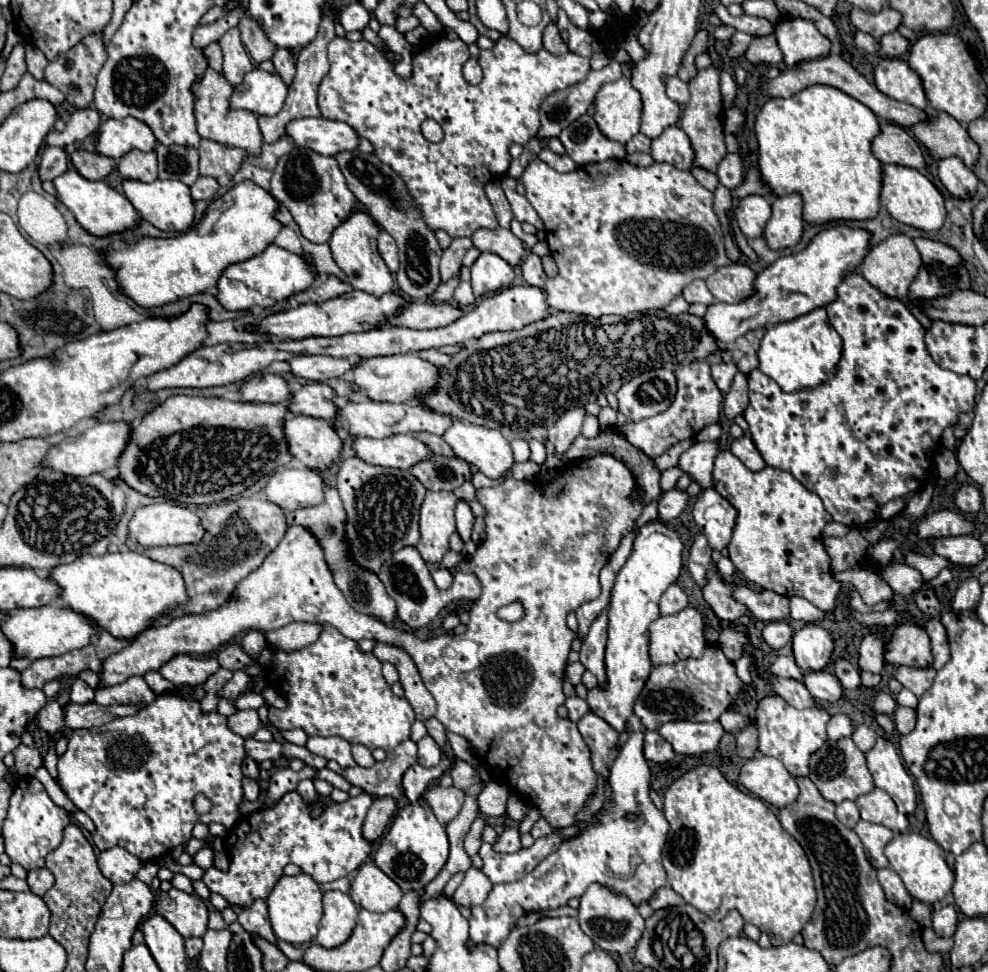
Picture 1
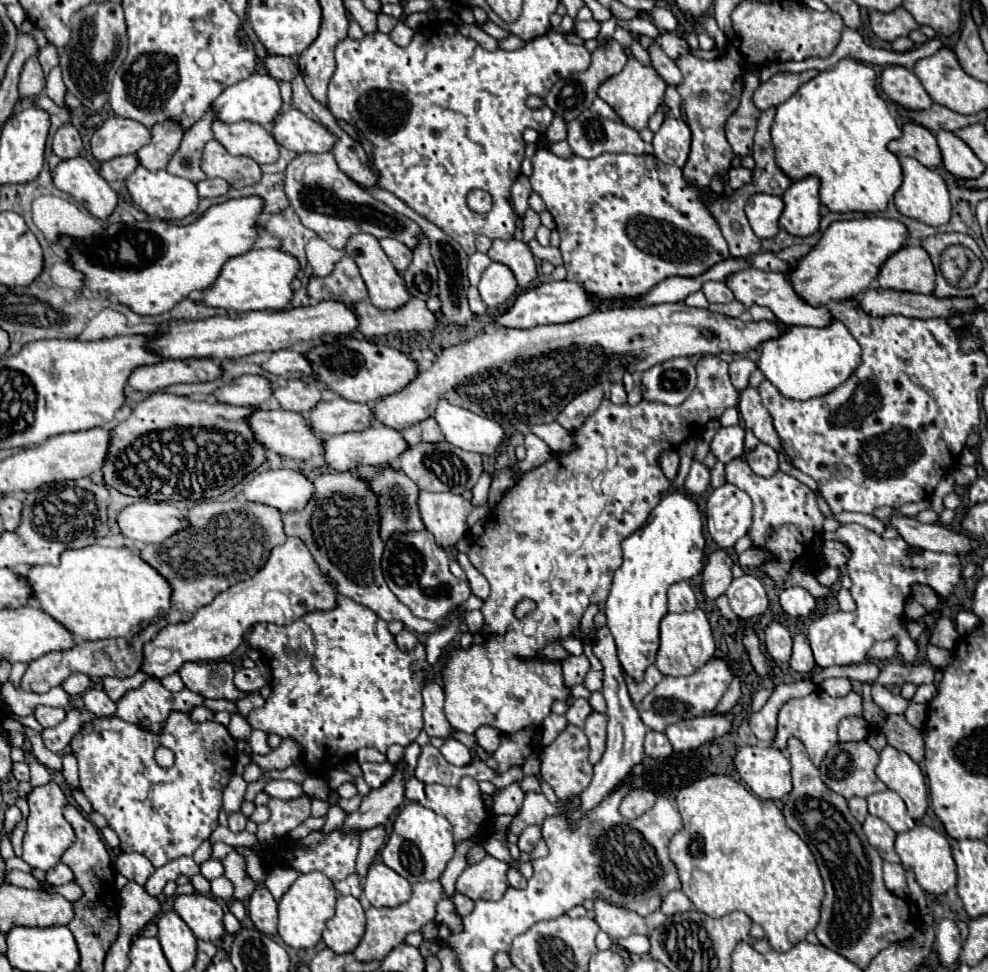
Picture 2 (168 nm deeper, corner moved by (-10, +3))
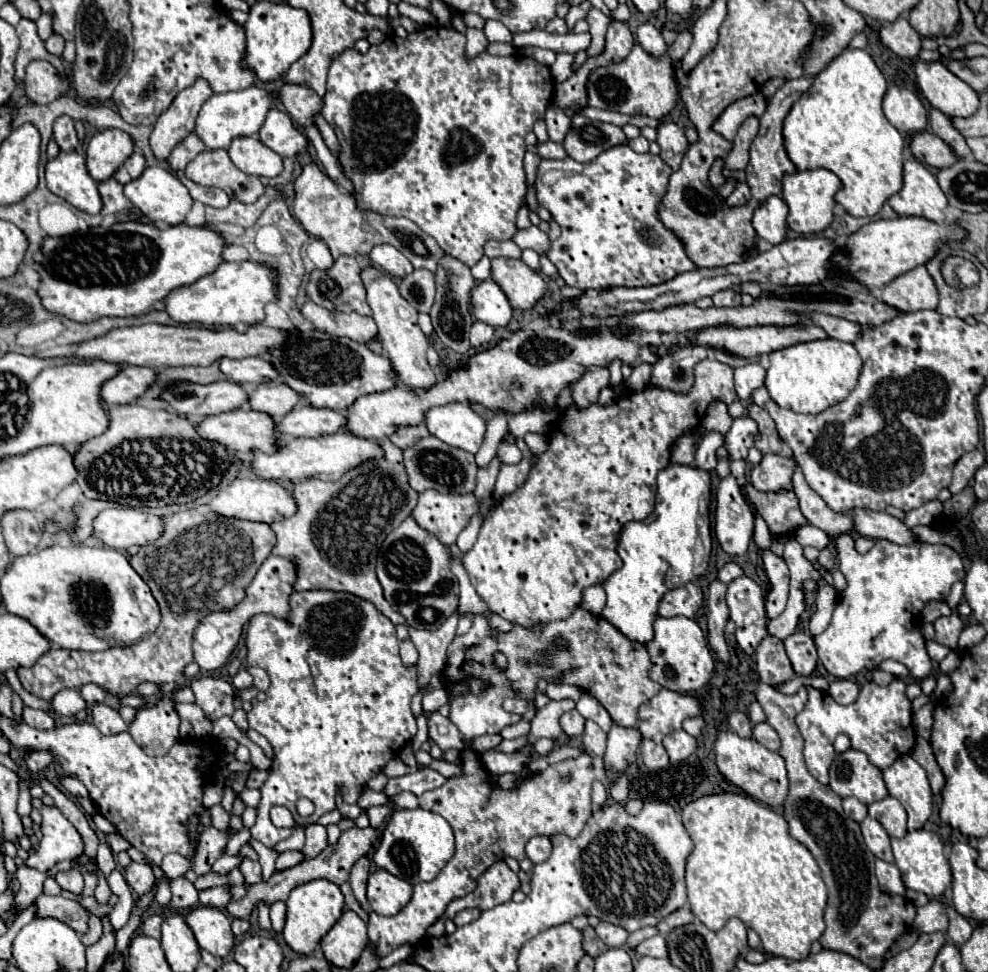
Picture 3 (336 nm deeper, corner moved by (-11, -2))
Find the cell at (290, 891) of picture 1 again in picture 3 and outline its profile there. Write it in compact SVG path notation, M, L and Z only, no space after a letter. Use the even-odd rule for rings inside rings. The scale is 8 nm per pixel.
M311 880L291 890L287 898L287 922L283 928L283 940L297 954L311 954L319 940L331 930L331 926L343 914L343 894L337 884L327 880Z

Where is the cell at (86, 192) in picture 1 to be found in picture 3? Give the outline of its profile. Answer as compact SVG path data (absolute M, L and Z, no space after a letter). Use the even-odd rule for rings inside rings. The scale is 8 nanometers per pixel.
M59 152L59 156L49 160L45 166L45 178L49 180L47 188L71 206L87 214L101 212L103 200L97 190L97 182L91 178L81 154Z

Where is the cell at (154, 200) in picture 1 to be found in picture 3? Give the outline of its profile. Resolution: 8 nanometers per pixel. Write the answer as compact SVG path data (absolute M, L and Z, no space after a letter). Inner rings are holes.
M147 166L137 180L125 184L125 194L133 202L133 206L139 208L151 222L181 224L193 206L193 198L189 196L189 190L179 182L175 174L163 170L161 166Z

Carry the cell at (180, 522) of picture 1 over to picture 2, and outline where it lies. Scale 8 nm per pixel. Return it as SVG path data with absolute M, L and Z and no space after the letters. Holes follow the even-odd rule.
M138 501L116 515L120 533L140 543L162 543L166 537L188 527L180 509L170 503Z

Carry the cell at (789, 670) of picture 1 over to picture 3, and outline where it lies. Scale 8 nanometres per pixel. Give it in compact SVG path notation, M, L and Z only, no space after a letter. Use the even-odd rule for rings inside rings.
M795 632L787 636L783 642L785 642L785 650L793 664L795 674L811 676L817 666L817 650L815 650L813 638L805 632Z

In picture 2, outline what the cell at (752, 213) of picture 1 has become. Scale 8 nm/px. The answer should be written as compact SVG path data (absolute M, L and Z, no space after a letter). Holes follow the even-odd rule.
M758 193L748 199L746 215L754 233L760 239L774 237L778 233L778 219L782 215L782 209L784 209L784 203L776 195Z

